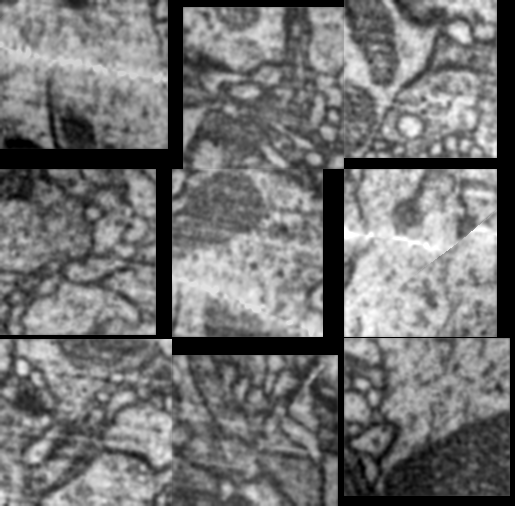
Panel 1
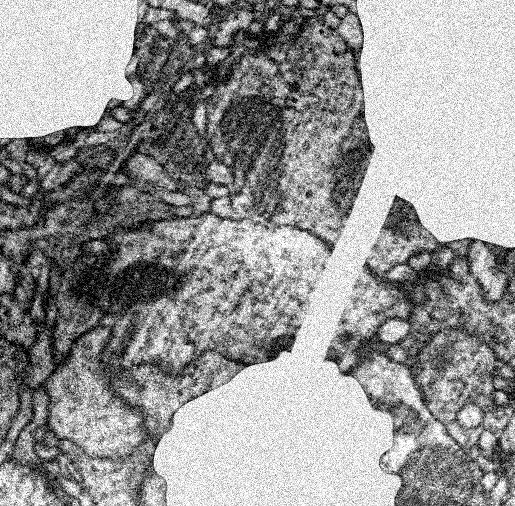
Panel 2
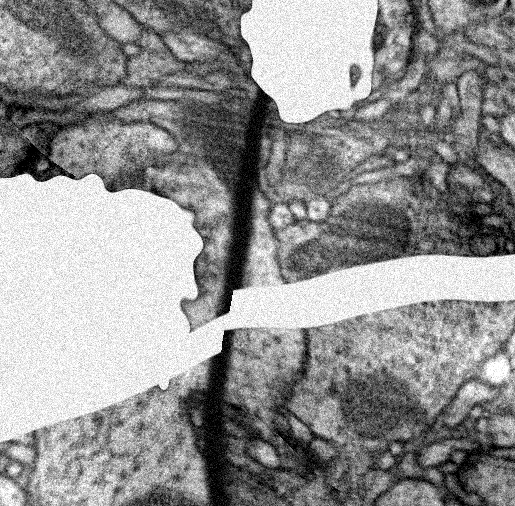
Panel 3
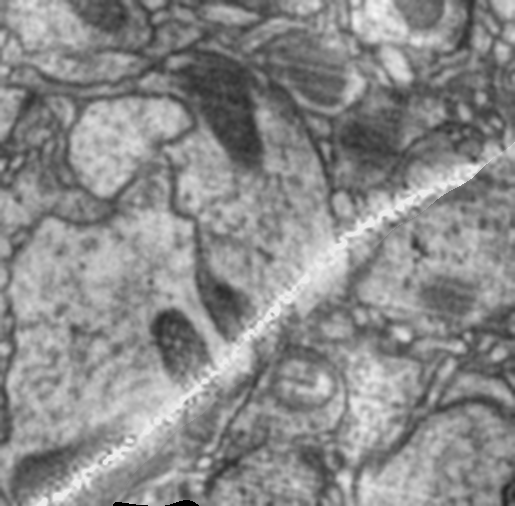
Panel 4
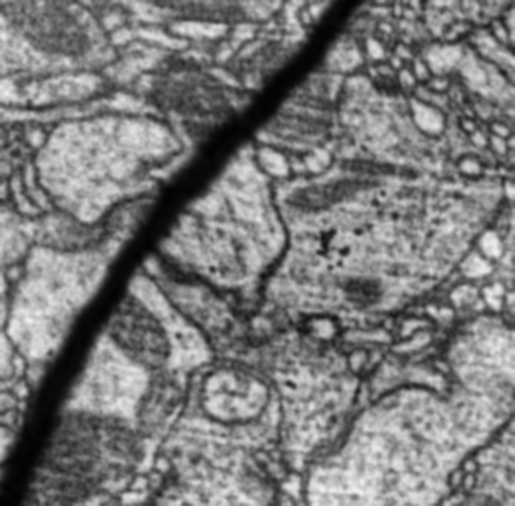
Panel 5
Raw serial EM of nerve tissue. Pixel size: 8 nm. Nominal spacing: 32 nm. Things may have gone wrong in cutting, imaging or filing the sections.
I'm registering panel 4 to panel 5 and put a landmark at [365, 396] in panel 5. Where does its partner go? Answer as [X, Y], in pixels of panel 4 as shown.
[433, 401]

